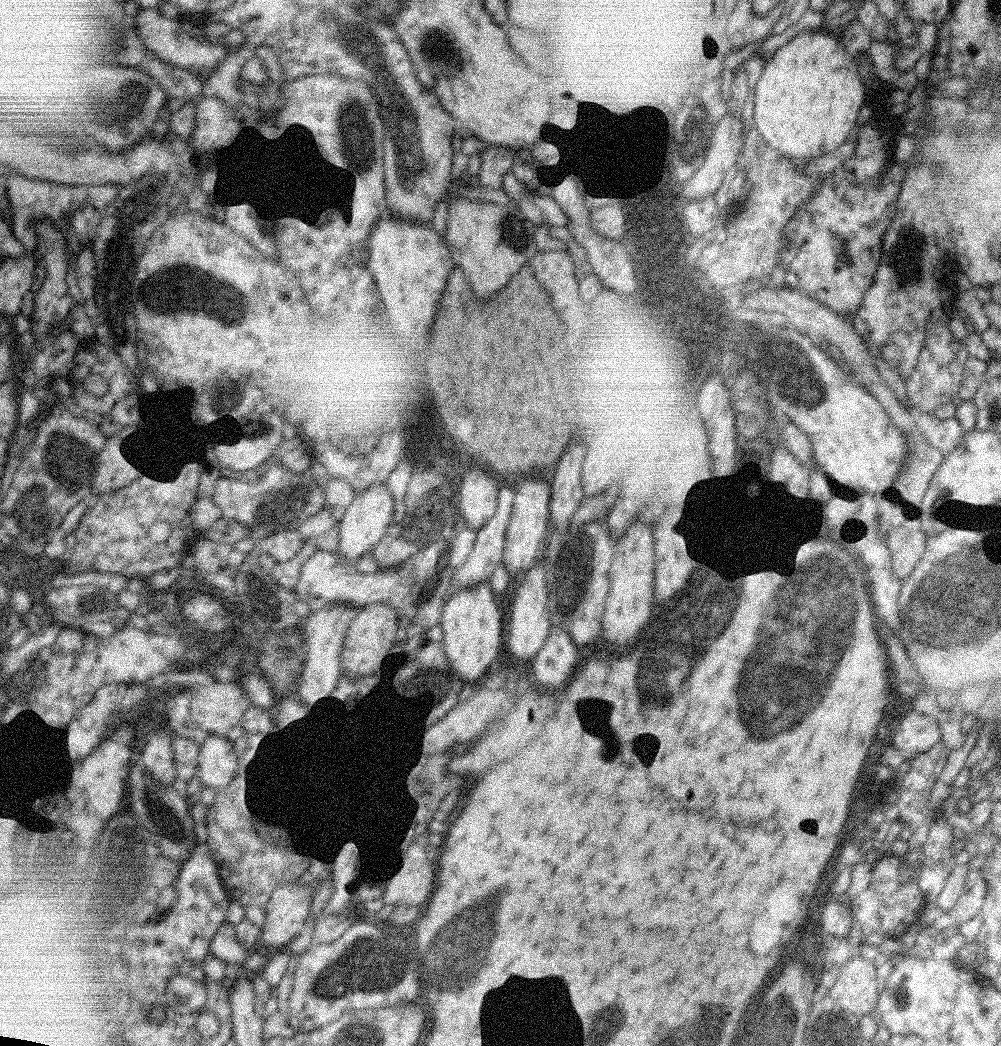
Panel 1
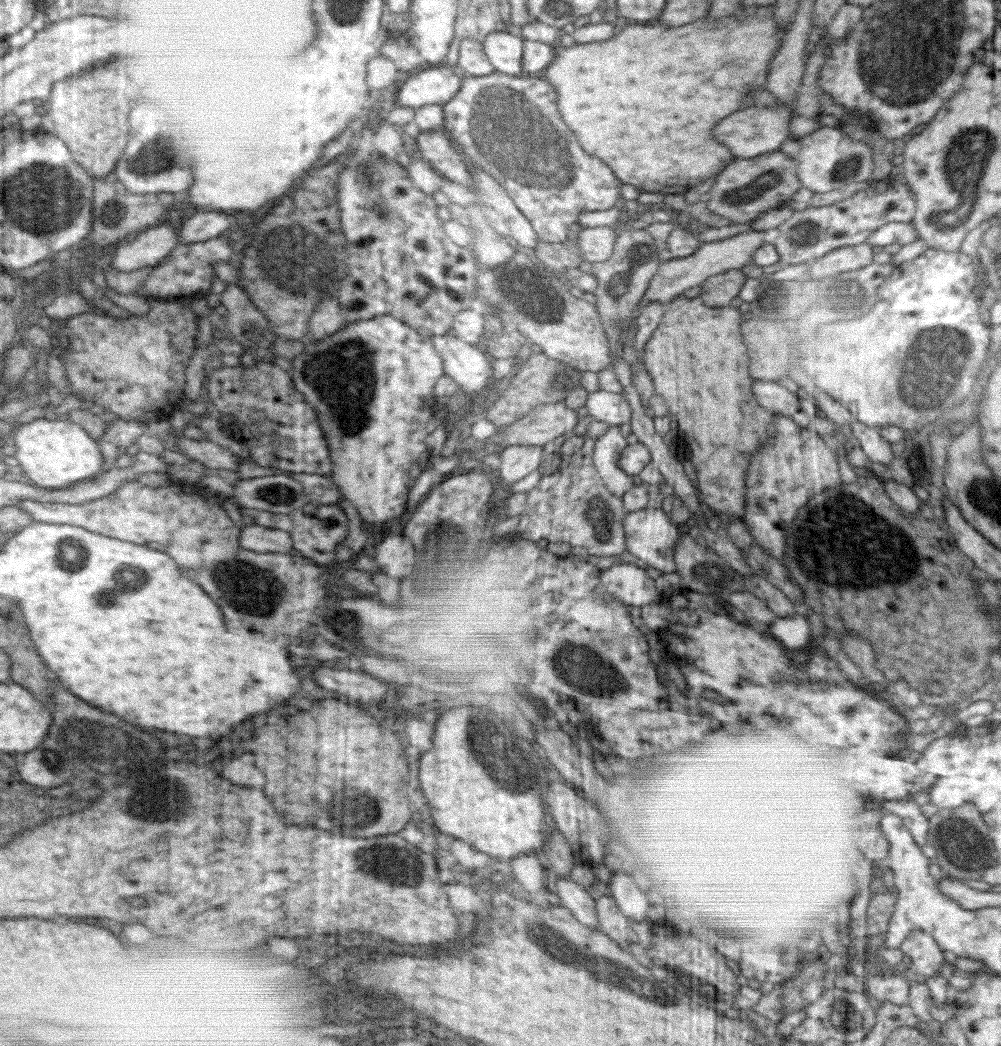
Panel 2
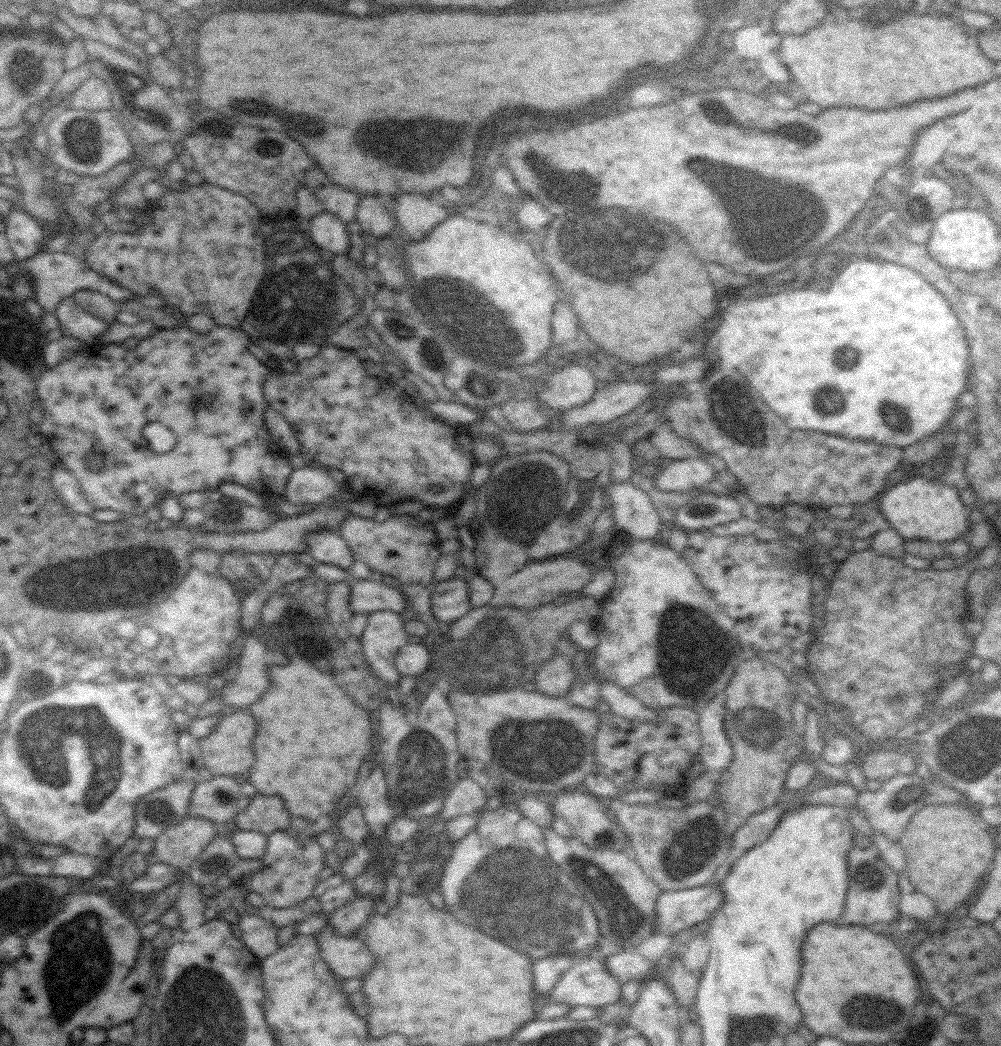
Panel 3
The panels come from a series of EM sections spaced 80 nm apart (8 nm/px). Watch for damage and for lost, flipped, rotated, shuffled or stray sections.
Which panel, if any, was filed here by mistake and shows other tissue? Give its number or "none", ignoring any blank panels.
1

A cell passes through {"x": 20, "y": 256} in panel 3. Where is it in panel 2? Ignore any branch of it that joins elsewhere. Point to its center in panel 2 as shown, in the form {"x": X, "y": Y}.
{"x": 928, "y": 959}

